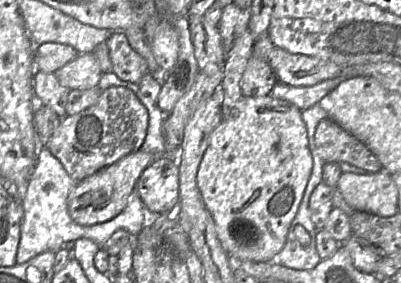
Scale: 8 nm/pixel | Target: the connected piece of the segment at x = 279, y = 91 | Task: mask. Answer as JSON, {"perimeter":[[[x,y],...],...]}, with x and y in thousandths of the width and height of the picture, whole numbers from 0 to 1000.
{"perimeter":[[[835,272],[761,307],[728,304],[691,283],[673,332],[681,346],[733,367],[753,392],[796,364],[808,339],[863,276],[873,272]]]}

